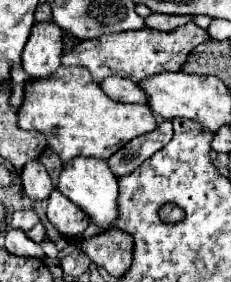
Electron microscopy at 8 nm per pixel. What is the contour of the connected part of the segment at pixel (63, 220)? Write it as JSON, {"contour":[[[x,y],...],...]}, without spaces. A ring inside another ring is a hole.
{"contour":[[[54,190],[48,198],[48,208],[46,208],[46,216],[50,220],[50,224],[62,234],[62,236],[80,236],[90,220],[86,216],[86,212],[82,212],[82,208],[76,208],[76,204],[72,204],[64,194],[60,194],[58,190]]]}

